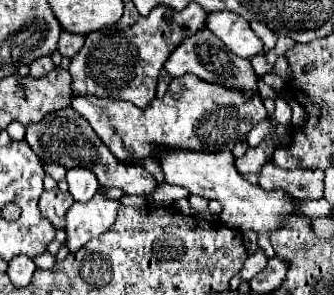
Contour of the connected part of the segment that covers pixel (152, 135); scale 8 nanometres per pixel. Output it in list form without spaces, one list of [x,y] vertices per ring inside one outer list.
[[[194,75],[172,79],[166,95],[160,99],[156,97],[146,109],[138,109],[126,101],[110,101],[90,95],[74,97],[72,107],[90,121],[104,145],[122,163],[154,157],[154,153],[162,149],[232,151],[238,139],[244,141],[252,127],[268,117],[260,97],[246,101],[238,89],[222,89],[220,85],[198,81]]]

